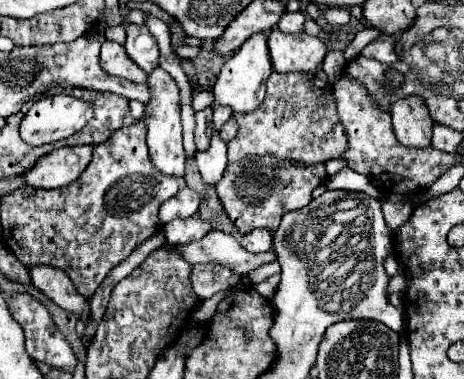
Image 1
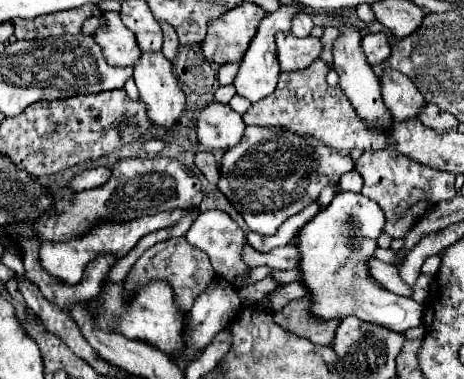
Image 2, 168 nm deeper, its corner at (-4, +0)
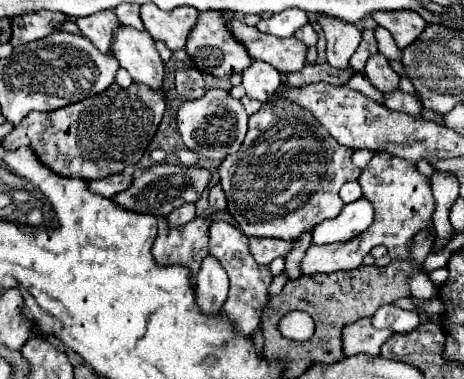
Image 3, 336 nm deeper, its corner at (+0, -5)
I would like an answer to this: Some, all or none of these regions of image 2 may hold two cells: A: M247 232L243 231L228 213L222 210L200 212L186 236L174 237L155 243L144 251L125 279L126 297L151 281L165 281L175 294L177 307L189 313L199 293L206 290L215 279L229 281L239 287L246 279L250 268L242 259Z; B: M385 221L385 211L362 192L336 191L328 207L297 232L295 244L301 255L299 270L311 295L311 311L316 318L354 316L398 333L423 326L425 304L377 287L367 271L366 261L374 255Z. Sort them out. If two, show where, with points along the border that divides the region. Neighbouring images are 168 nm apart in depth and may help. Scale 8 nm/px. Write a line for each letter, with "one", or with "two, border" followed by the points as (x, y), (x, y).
A: two, border (185, 236), (191, 244), (199, 248), (209, 258), (216, 278)
B: one

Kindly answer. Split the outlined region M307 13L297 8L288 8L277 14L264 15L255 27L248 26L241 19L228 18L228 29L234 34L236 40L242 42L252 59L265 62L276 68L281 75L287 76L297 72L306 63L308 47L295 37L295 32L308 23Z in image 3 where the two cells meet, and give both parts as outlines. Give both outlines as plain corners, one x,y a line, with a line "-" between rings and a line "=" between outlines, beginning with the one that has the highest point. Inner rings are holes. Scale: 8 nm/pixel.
288,8
277,14
264,15
255,27
266,34
289,37
307,24
308,19
306,12
297,8
=
234,17
228,18
227,26
236,40
244,44
252,59
262,60
262,62
276,68
277,72
283,76
297,72
307,64
308,47
295,35
279,37
266,34

